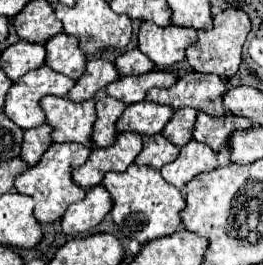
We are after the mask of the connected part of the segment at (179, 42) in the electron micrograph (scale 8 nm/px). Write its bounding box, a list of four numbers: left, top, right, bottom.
[137,21,195,69]

